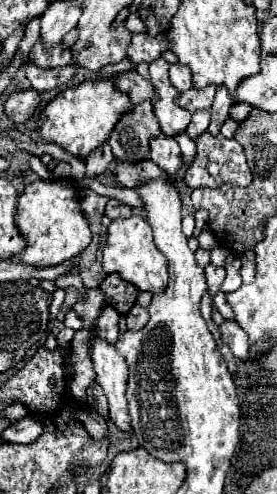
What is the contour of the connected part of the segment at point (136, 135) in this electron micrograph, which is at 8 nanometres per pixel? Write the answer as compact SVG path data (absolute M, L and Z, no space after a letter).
M149 101L135 107L133 113L127 113L117 123L115 131L109 137L109 145L117 161L141 163L149 159L149 139L157 137L161 129L153 115Z

